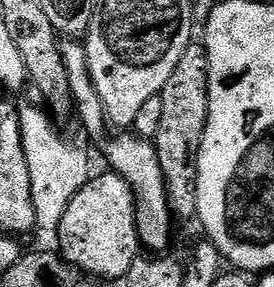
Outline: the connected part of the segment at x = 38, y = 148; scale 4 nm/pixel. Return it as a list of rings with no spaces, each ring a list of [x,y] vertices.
[[[29,105],[20,115],[20,131],[31,178],[32,204],[35,205],[36,228],[56,234],[60,230],[63,213],[75,193],[88,183],[91,173],[85,170],[85,159],[67,143],[53,125],[54,120],[40,108]]]

